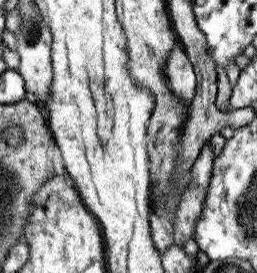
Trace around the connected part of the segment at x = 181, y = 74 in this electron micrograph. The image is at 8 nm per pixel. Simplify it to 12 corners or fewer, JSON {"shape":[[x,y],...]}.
{"shape":[[175,46],[163,68],[169,89],[190,101],[196,73],[182,47]]}

